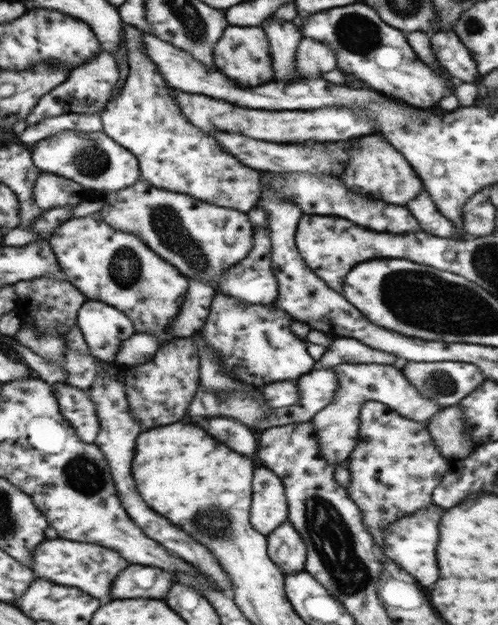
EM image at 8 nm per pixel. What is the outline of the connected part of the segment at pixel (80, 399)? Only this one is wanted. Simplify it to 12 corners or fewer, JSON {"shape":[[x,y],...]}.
{"shape":[[66,382],[51,387],[77,437],[94,443],[101,430],[95,403]]}

